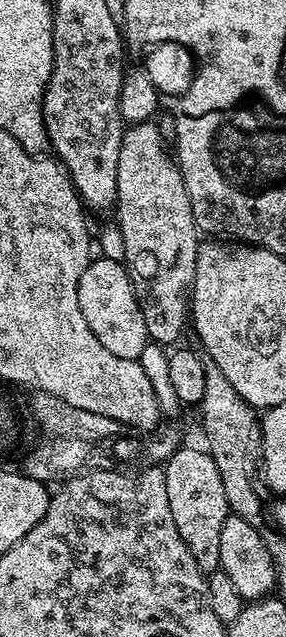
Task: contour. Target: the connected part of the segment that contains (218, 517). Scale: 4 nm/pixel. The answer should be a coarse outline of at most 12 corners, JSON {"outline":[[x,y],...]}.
{"outline":[[208,451],[164,460],[175,529],[195,565],[220,568],[231,512]]}

